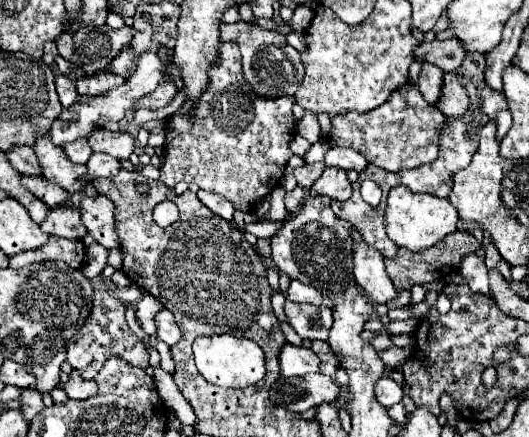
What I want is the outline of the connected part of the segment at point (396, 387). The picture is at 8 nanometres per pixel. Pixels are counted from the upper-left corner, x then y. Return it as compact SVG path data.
M383 376L383 378L379 380L379 384L375 384L375 388L377 388L379 402L381 402L385 408L389 408L389 406L393 406L393 404L397 404L397 402L403 400L401 384L397 384L397 382L395 382L393 378L389 378L389 376Z

